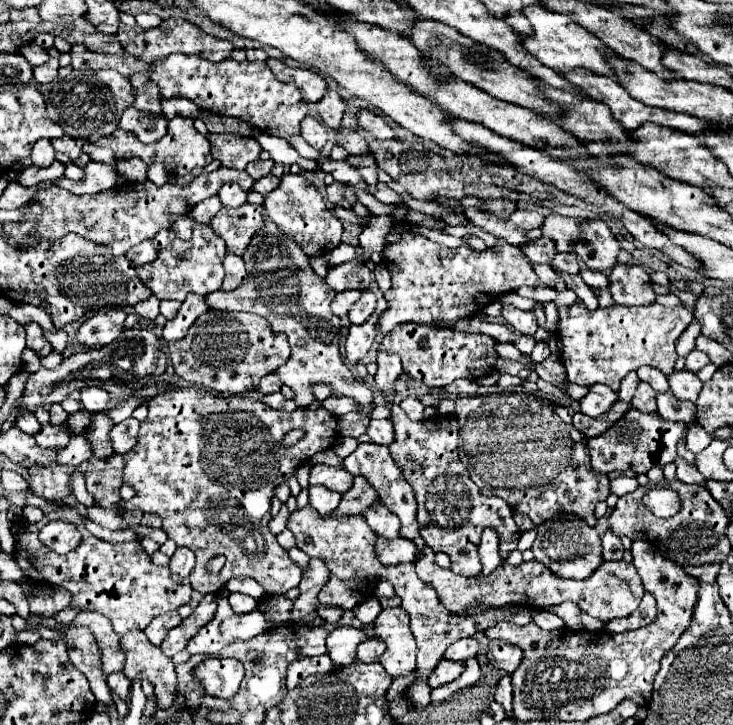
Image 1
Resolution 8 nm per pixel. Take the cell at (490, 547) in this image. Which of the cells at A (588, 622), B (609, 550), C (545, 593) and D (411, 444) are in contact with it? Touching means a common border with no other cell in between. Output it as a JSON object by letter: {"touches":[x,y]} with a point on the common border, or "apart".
{"A":"apart","B":"apart","C":{"touches":[490,573]},"D":{"touches":[478,545]}}

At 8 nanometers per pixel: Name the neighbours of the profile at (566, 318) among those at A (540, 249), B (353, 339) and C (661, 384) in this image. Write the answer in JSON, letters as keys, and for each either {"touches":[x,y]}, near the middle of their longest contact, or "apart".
{"A":"apart","B":"apart","C":{"touches":[654,367]}}

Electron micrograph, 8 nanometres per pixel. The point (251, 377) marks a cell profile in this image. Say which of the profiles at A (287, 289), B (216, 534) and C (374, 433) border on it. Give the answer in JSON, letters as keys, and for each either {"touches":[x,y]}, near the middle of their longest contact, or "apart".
{"A":{"touches":[270,326]},"B":{"touches":[217,393]},"C":"apart"}

